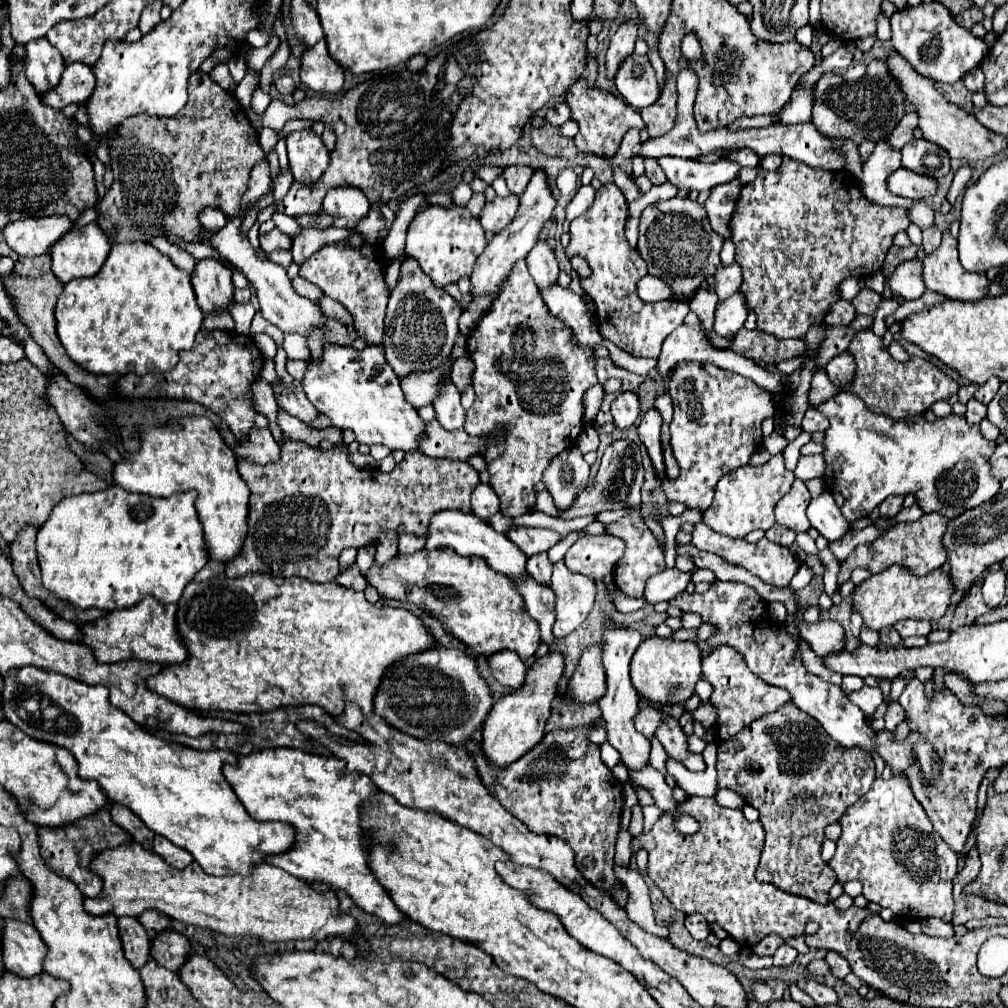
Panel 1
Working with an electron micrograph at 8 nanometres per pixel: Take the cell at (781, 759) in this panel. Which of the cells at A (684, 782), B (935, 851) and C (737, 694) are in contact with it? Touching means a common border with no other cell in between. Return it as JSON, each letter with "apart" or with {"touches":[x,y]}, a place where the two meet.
{"A":{"touches":[716,765]},"B":{"touches":[857,800]},"C":{"touches":[752,721]}}

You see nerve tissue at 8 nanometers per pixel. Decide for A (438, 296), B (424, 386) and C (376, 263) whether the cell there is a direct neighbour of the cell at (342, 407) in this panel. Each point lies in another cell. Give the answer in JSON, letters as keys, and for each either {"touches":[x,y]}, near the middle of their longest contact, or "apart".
{"A":{"touches":[389,364]},"B":{"touches":[404,396]},"C":{"touches":[375,346]}}

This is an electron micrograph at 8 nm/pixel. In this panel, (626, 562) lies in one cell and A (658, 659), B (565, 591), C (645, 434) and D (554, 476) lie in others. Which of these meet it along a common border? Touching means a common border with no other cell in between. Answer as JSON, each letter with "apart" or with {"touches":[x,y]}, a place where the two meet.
{"A":"apart","B":"apart","C":"apart","D":"apart"}

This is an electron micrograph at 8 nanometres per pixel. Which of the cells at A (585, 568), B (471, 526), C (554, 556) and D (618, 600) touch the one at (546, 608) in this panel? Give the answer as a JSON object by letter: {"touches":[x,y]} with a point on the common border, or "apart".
{"A":"apart","B":{"touches":[518,577]},"C":"apart","D":"apart"}

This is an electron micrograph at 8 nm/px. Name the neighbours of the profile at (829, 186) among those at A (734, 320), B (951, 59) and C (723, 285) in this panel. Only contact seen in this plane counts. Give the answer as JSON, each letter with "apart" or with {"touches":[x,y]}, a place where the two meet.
{"A":{"touches":[745,300]},"B":"apart","C":{"touches":[741,274]}}

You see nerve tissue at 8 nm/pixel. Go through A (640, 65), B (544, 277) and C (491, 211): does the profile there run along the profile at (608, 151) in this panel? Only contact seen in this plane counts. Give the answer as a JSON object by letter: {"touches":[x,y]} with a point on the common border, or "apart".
{"A":{"touches":[627,102]},"B":"apart","C":"apart"}

